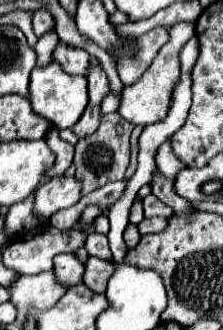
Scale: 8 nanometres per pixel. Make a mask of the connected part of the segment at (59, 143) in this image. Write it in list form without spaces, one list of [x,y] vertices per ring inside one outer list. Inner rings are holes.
[[[54,127],[52,131],[48,131],[48,135],[44,137],[48,147],[56,153],[56,161],[54,161],[54,171],[48,171],[50,177],[58,177],[62,175],[70,163],[72,163],[72,155],[74,155],[74,147],[68,143],[68,141],[62,141],[60,135],[58,135],[58,127]]]

